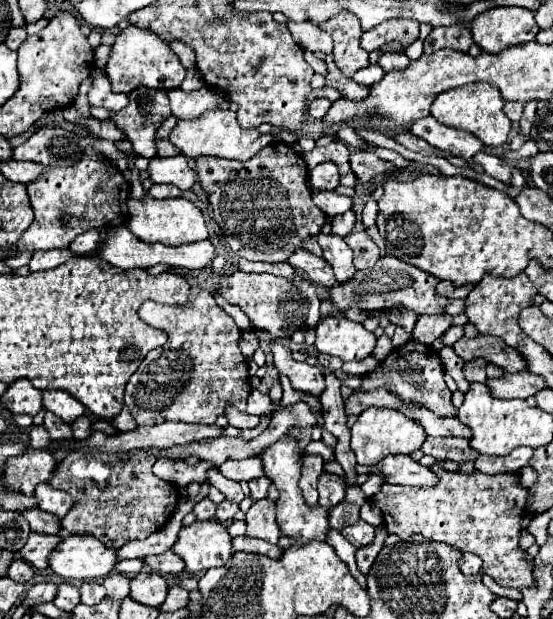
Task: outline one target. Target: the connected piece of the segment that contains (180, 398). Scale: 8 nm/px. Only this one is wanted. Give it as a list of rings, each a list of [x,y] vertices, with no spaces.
[[[200,291],[186,307],[146,301],[138,315],[144,323],[168,335],[166,345],[150,351],[126,385],[124,403],[138,425],[164,421],[212,425],[216,417],[224,413],[226,405],[238,403],[238,409],[246,411],[250,377],[246,359],[238,347],[240,329],[232,317],[216,305],[208,291]]]

